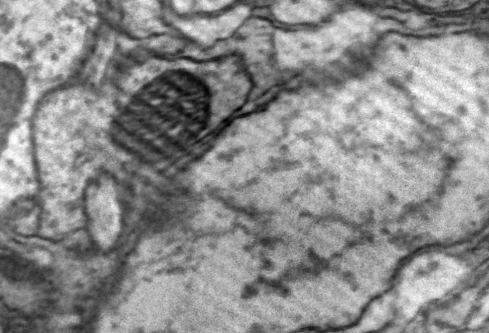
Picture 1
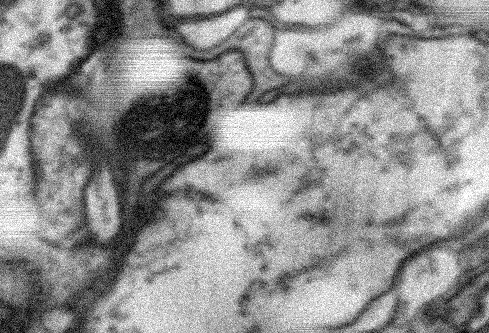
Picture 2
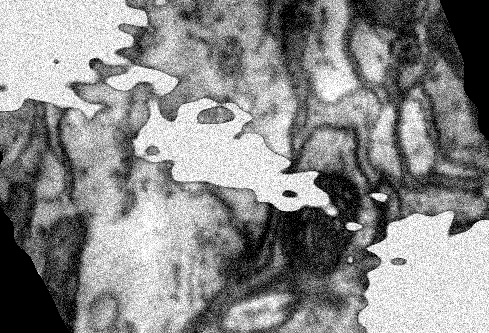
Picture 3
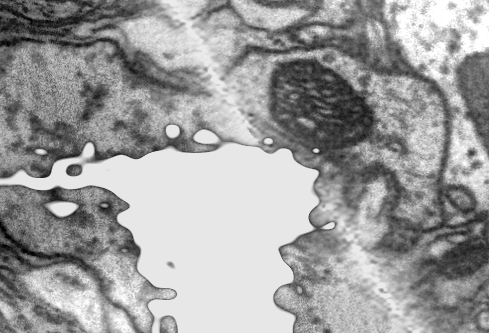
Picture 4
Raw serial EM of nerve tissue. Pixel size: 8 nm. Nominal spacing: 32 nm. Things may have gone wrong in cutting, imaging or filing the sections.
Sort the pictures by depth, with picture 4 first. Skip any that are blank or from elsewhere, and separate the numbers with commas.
4, 1, 3, 2

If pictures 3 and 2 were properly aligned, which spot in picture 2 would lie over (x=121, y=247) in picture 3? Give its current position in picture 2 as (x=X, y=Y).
(x=215, y=311)

